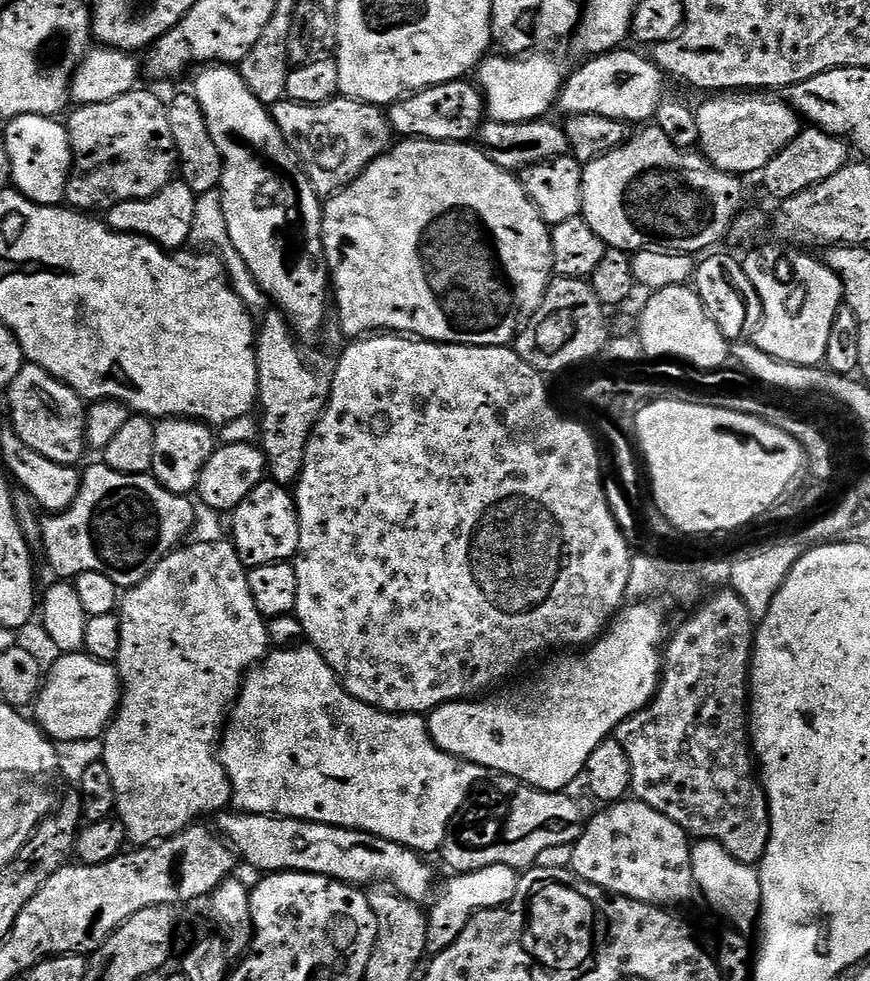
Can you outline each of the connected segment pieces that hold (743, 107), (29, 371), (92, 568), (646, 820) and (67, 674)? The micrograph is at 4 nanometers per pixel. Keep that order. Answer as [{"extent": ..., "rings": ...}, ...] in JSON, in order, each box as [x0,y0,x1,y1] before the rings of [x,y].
[{"extent":[695,94,802,174],"rings":[[[716,94],[712,104],[695,109],[698,122],[698,148],[705,160],[720,172],[759,174],[802,131],[802,121],[787,103],[763,100],[760,94]]]},{"extent":[6,363,86,465],"rings":[[[25,363],[22,374],[14,378],[14,382],[6,389],[8,396],[8,412],[12,415],[10,426],[30,446],[30,450],[38,450],[42,458],[50,458],[50,462],[59,464],[79,465],[80,459],[86,453],[84,442],[84,431],[86,430],[86,401],[83,396],[79,396],[74,389],[66,386],[58,378],[54,378],[46,370],[42,370],[36,364]]]},{"extent":[40,462,197,590],"rings":[[[96,462],[83,469],[80,489],[74,502],[65,512],[48,514],[40,526],[40,544],[48,555],[48,564],[60,578],[75,578],[83,572],[101,572],[121,590],[133,588],[142,578],[162,562],[170,553],[185,543],[184,535],[196,520],[197,505],[191,504],[188,496],[179,496],[166,490],[156,481],[156,477],[131,476],[110,470],[103,462]]]},{"extent":[571,800,697,906],"rings":[[[617,800],[589,819],[573,848],[571,869],[586,882],[657,906],[684,904],[697,891],[689,833],[646,802]]]},{"extent":[35,650,120,746],"rings":[[[83,650],[65,652],[55,658],[57,660],[52,669],[47,669],[44,683],[36,693],[35,723],[49,740],[64,746],[75,745],[72,744],[75,740],[99,741],[120,703],[120,676],[109,661],[95,660]]]}]

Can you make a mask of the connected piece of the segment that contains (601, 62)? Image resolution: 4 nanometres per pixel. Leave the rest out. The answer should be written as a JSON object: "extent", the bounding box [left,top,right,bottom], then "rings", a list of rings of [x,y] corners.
{"extent":[558,50,665,126],"rings":[[[615,50],[604,55],[597,56],[584,62],[576,73],[569,75],[561,86],[558,108],[564,111],[565,117],[578,116],[580,114],[598,114],[602,118],[614,118],[623,120],[629,126],[643,125],[655,117],[661,100],[665,99],[664,80],[659,68],[652,63],[647,55],[639,56],[636,52],[624,52]]]}

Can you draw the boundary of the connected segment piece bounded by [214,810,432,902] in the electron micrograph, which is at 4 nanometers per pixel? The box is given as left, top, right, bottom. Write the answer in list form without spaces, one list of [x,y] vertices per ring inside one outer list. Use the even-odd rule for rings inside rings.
[[[225,810],[215,817],[214,828],[219,835],[228,841],[234,849],[237,857],[244,860],[252,868],[257,868],[260,874],[273,872],[309,872],[319,876],[328,876],[332,880],[342,880],[345,884],[353,886],[380,886],[388,885],[401,892],[406,898],[417,902],[424,899],[432,892],[432,868],[427,864],[427,859],[422,858],[421,853],[412,851],[411,848],[403,848],[380,836],[369,832],[354,832],[347,828],[319,824],[309,820],[295,820],[285,816],[259,816],[249,812]]]

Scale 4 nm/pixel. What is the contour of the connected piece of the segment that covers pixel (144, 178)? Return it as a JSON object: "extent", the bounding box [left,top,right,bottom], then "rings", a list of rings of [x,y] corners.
{"extent":[66,90,178,214],"rings":[[[133,90],[122,94],[122,98],[114,98],[114,102],[102,102],[101,104],[85,104],[75,109],[69,120],[66,120],[68,137],[72,143],[72,175],[68,177],[68,194],[67,203],[73,209],[79,210],[85,214],[100,214],[105,210],[114,207],[118,202],[126,202],[127,200],[145,200],[154,194],[158,194],[165,186],[171,184],[178,172],[178,161],[176,159],[176,147],[174,146],[174,138],[170,134],[170,122],[168,121],[168,109],[165,101],[159,100],[152,92],[140,92],[141,90]]]}

